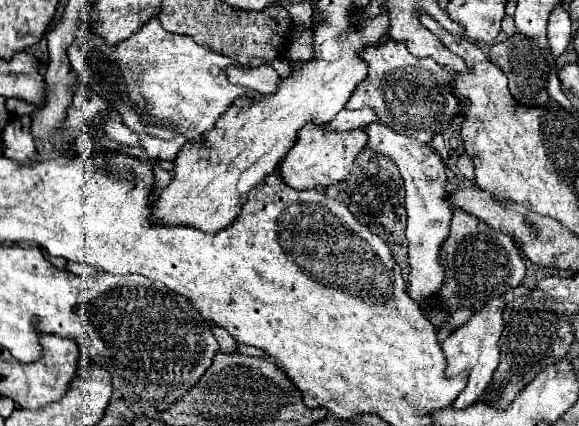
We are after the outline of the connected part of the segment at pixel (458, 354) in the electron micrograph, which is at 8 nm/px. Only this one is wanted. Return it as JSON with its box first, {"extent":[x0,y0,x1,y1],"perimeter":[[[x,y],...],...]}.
{"extent":[441,298,505,410],"perimeter":[[[491,298],[481,310],[477,310],[473,314],[473,318],[467,324],[463,324],[453,334],[449,334],[447,340],[443,340],[443,344],[441,344],[445,360],[447,360],[445,376],[453,378],[457,374],[467,372],[467,386],[455,398],[455,402],[451,404],[455,410],[465,410],[471,404],[475,404],[485,394],[485,388],[491,382],[493,370],[497,368],[497,362],[499,362],[499,346],[497,346],[497,342],[499,342],[499,336],[501,336],[501,330],[503,330],[503,316],[501,316],[503,308],[505,308],[503,298]]]}

